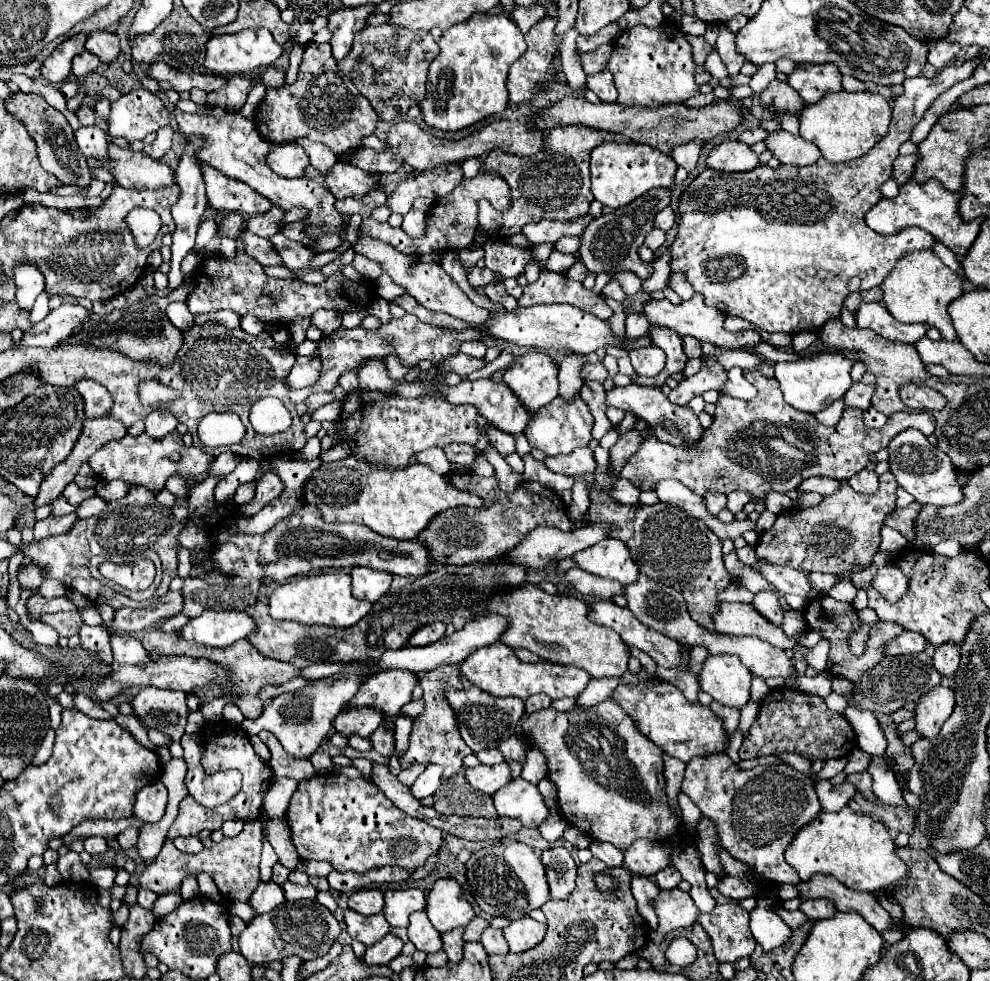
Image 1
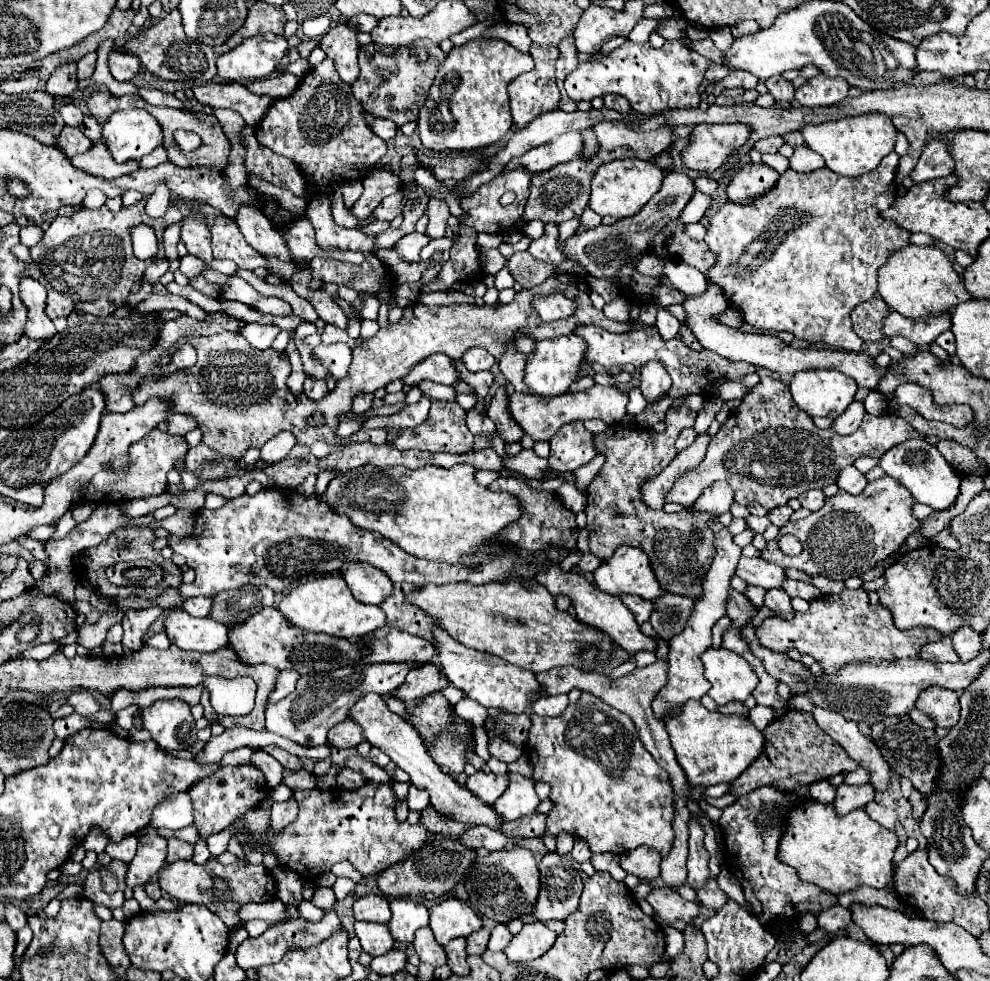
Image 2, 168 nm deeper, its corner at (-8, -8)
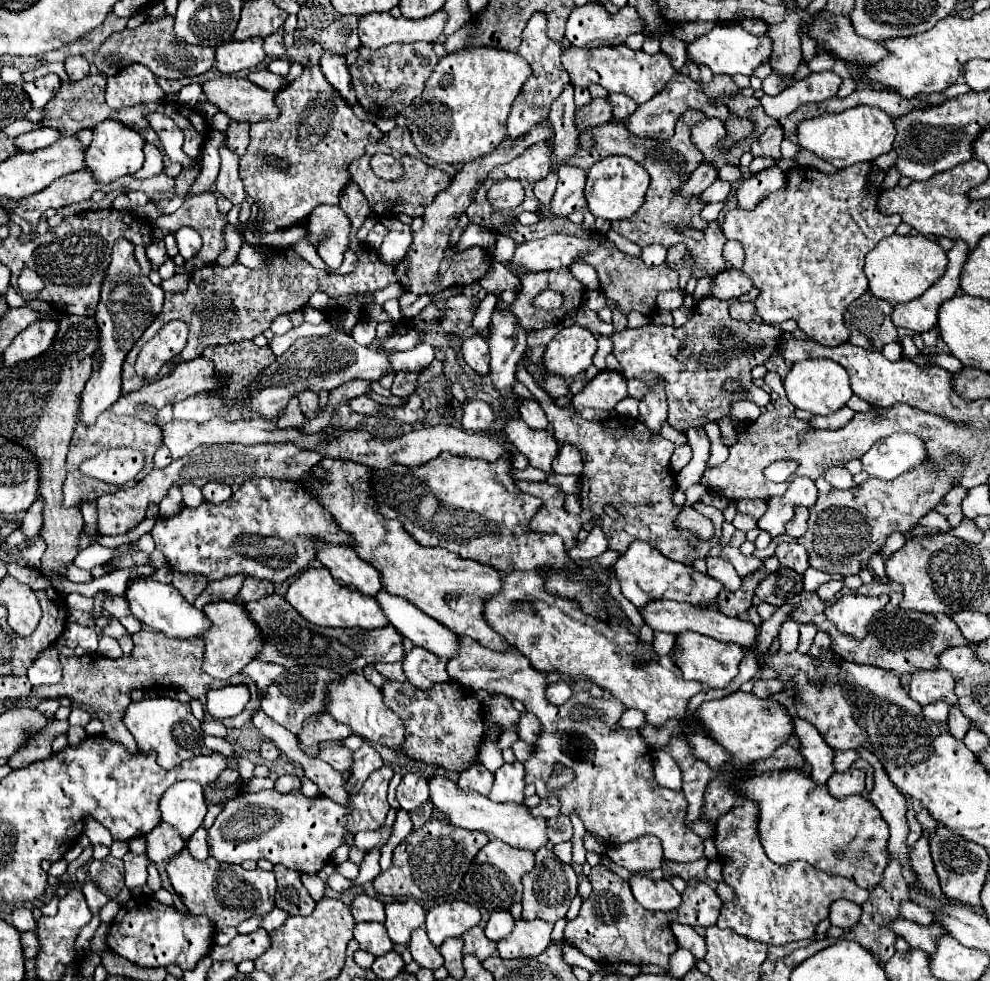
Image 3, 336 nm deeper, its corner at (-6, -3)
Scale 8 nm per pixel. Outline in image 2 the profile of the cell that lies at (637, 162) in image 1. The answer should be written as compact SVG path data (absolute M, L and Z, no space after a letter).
M624 158L624 160L612 160L602 164L594 178L592 178L592 192L590 192L590 210L594 210L600 216L612 216L612 218L628 218L640 212L640 208L660 190L664 172L656 168L656 164L640 158Z

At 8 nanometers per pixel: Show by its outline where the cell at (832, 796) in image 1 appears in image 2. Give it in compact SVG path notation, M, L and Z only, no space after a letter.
M840 784L836 788L836 798L834 798L834 808L838 814L848 814L856 808L864 808L870 800L874 800L874 788L870 784L860 784L860 786L848 786Z

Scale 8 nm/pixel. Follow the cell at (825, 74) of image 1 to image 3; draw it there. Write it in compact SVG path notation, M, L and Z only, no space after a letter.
M834 71L810 73L806 79L796 81L790 87L786 87L780 95L776 97L764 95L760 101L762 101L766 115L778 119L778 117L792 113L796 107L804 103L818 103L830 97L836 97L840 83L842 79Z

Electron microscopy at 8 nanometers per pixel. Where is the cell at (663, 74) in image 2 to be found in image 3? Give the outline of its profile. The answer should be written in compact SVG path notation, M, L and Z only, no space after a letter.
M626 45L618 47L594 47L594 49L576 49L568 47L562 53L562 65L570 75L570 83L574 87L588 87L592 83L602 85L608 93L624 93L634 99L638 105L652 99L656 93L666 87L666 83L678 73L672 67L670 55L658 51L654 55L646 55L642 49L634 51Z

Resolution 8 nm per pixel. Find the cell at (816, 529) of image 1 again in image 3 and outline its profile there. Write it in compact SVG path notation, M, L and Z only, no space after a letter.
M950 457L944 463L934 463L936 473L930 467L914 467L906 475L884 481L870 477L868 481L854 485L848 491L832 489L818 497L816 505L810 507L810 519L806 535L802 537L788 537L786 533L780 537L772 537L766 549L756 549L754 555L758 559L766 559L774 555L774 549L782 541L796 541L802 543L808 551L808 563L814 569L826 571L830 575L858 575L862 563L868 561L876 551L880 551L886 539L900 531L910 531L920 517L924 517L930 509L938 505L938 501L956 485L956 479L962 471L962 463Z

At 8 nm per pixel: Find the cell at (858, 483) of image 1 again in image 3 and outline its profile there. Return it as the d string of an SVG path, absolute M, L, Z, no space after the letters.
M830 467L830 471L826 471L824 479L838 489L852 489L854 481L852 481L852 473L846 471L846 467Z

